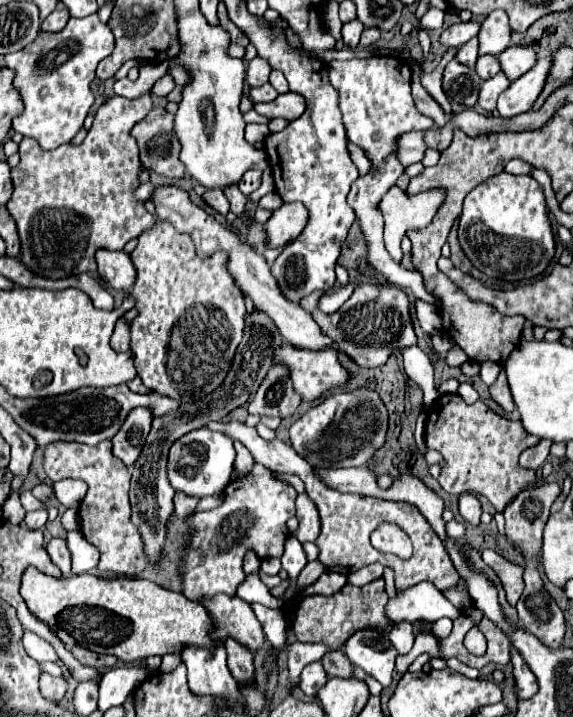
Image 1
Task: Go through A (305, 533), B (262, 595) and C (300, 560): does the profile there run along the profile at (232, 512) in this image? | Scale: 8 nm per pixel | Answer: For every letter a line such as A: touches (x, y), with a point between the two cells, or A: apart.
A: touches (295, 505)
B: touches (238, 585)
C: touches (284, 544)

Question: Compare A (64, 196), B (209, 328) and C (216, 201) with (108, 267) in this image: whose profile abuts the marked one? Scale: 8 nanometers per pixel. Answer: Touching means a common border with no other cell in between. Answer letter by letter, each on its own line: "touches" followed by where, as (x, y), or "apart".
A: touches (104, 249)
B: touches (136, 271)
C: apart

